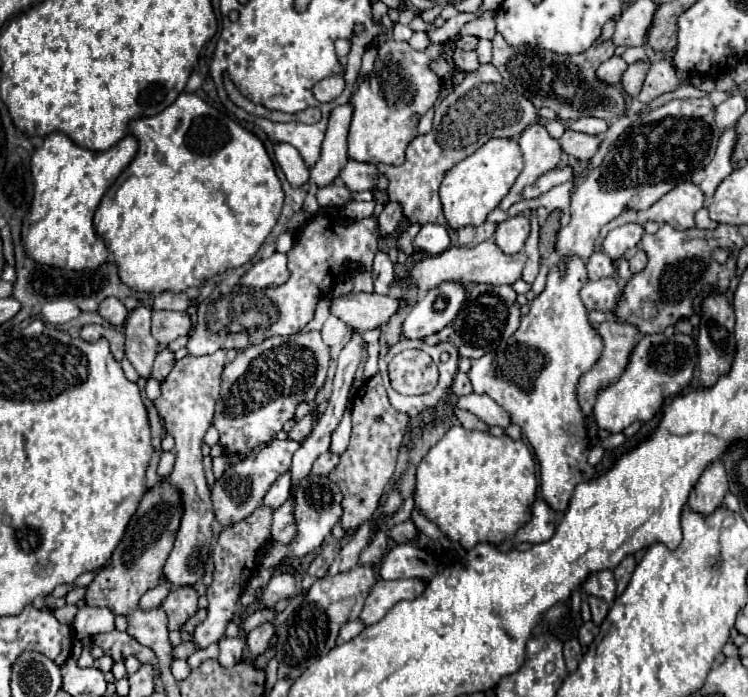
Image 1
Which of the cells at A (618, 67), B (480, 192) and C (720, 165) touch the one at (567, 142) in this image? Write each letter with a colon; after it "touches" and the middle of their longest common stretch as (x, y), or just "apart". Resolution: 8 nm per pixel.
A: apart
B: apart
C: apart

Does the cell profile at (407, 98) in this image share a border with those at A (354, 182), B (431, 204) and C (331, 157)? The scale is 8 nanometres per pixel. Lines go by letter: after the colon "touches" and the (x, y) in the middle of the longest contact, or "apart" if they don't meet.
A: touches (362, 161)
B: touches (405, 150)
C: touches (348, 129)

